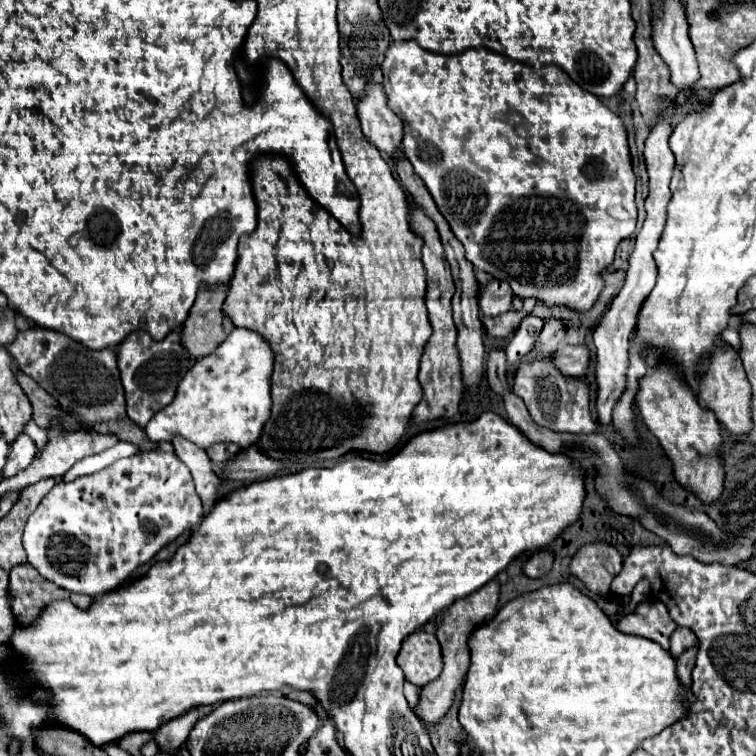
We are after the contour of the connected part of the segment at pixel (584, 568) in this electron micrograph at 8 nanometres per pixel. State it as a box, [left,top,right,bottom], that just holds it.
[570,543,622,597]

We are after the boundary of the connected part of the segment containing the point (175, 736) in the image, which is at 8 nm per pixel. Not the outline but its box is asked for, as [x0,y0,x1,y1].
[154,707,199,751]

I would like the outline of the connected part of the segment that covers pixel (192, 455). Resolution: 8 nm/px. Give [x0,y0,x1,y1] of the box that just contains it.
[172,437,222,515]

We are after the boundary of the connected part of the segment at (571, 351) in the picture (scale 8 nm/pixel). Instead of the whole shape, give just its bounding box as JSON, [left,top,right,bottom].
[554,345,590,377]

